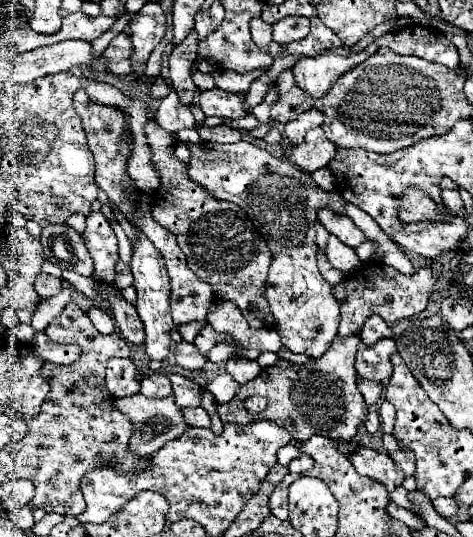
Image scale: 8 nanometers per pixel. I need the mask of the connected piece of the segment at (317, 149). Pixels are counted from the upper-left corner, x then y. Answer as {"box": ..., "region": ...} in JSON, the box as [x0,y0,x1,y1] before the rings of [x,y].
{"box":[282,127,336,173],"region":[[[316,127],[306,133],[306,137],[300,145],[292,145],[292,147],[284,149],[282,155],[288,161],[292,161],[294,165],[306,169],[308,173],[314,173],[316,169],[326,167],[326,163],[332,159],[332,155],[336,155],[336,145],[324,137],[322,127]]]}

